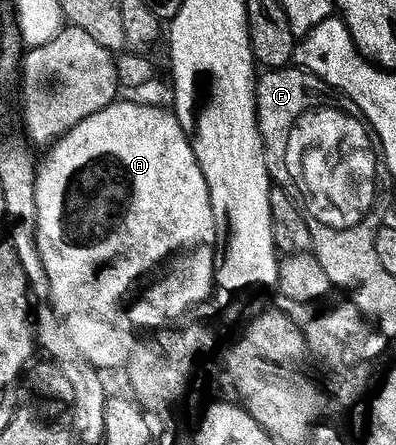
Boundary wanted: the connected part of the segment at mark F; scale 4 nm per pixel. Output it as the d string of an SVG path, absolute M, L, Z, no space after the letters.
M281 65L266 71L269 72L266 75L264 72L257 80L257 128L262 137L269 178L274 184L289 189L295 183L287 167L287 145L292 127L305 111L319 107L336 108L339 92L319 77L296 65Z

